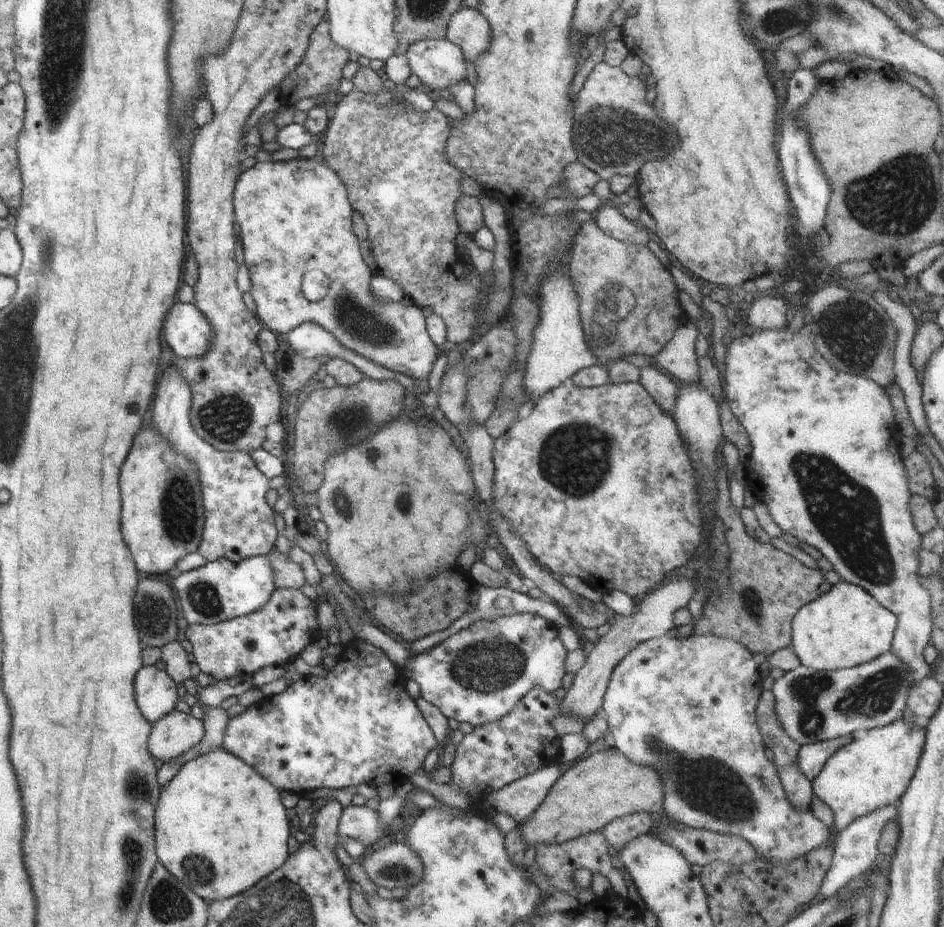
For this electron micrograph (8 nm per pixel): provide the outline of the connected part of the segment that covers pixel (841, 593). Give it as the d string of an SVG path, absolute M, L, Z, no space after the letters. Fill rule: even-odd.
M841 580L793 616L791 647L801 664L813 671L849 669L890 653L897 622L896 615L863 588Z

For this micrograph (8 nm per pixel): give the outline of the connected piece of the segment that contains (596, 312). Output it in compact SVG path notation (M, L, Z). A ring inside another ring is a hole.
M594 219L582 223L571 239L568 268L577 284L585 340L601 363L609 365L613 361L624 361L626 356L656 356L670 342L678 327L689 320L680 304L679 289L671 273L654 253L646 245L636 246L604 234Z

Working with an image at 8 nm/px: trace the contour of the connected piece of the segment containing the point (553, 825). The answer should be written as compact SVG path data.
M607 748L592 752L590 756L570 766L566 772L559 776L552 785L548 794L543 798L542 804L536 812L518 825L522 838L524 838L530 852L538 845L559 845L579 836L604 830L606 824L614 818L625 814L637 812L656 813L662 817L663 790L657 772L651 767L631 763L620 752Z

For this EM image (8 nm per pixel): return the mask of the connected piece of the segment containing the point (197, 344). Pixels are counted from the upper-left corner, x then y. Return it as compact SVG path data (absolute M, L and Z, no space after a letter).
M178 302L166 319L166 340L179 360L201 357L211 350L211 320L194 303Z

